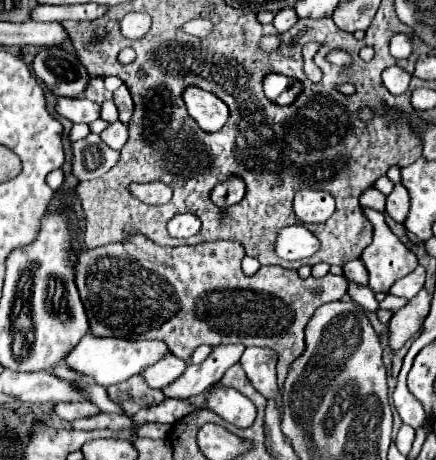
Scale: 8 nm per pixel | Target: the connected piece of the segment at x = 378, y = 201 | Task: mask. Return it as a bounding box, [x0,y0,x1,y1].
[360,188,386,212]

